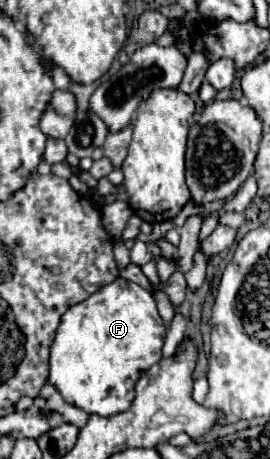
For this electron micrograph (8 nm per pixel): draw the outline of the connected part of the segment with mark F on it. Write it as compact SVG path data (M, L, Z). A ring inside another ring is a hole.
M118 277L62 315L50 351L48 381L74 407L102 417L122 413L134 399L138 375L162 359L164 339L166 325L150 291Z

